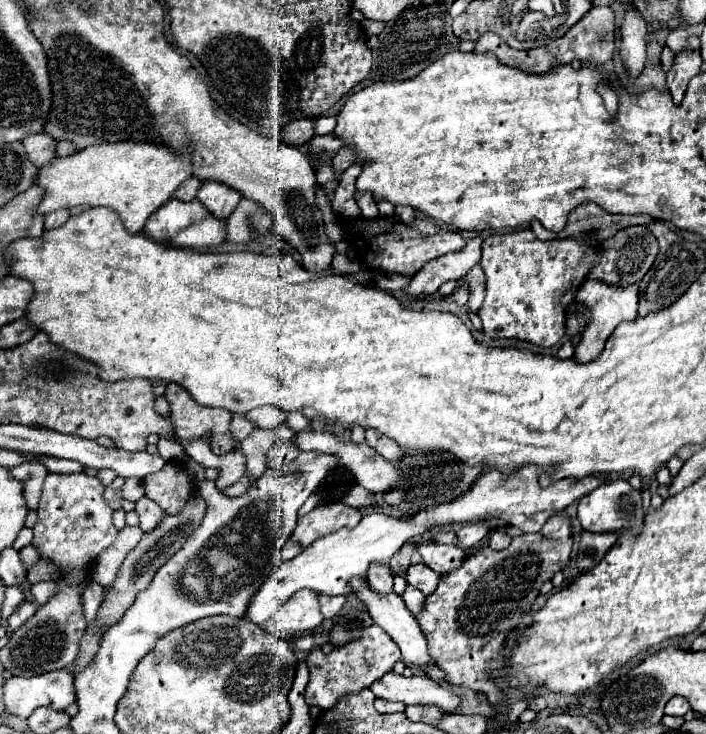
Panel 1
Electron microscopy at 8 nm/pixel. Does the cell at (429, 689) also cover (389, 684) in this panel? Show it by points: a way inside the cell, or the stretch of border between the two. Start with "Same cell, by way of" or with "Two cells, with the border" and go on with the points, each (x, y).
Same cell, by way of (409, 685)

